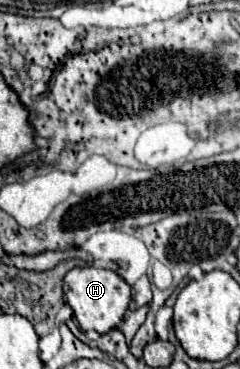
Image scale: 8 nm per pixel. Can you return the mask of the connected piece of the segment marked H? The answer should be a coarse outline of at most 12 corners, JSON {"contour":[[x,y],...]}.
{"contour":[[90,265],[64,277],[82,331],[108,333],[130,305],[116,271]]}

